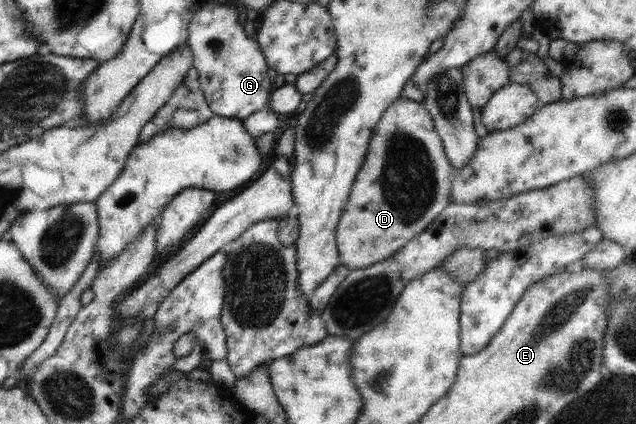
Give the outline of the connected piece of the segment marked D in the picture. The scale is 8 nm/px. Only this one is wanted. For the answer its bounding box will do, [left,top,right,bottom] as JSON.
[336,97,454,272]

